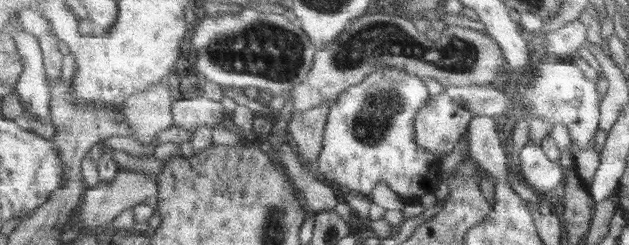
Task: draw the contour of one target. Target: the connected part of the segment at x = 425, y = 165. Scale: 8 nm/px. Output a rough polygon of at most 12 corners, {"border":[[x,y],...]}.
{"border":[[396,67],[332,102],[319,169],[405,204],[435,194],[443,158],[419,145],[433,98]]}

